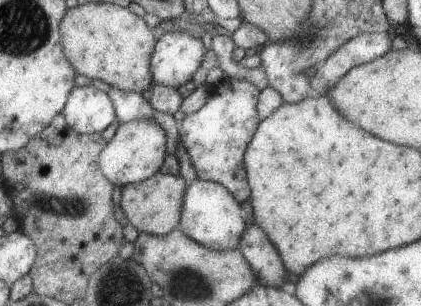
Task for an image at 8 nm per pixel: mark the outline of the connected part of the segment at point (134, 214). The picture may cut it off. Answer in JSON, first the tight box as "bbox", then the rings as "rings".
{"bbox":[119,172,187,235],"rings":[[[158,172],[150,179],[140,183],[131,183],[122,188],[121,203],[119,204],[129,224],[137,232],[149,235],[168,235],[171,231],[179,228],[181,221],[181,205],[183,205],[183,195],[187,189],[187,179],[179,175],[163,174]]]}

